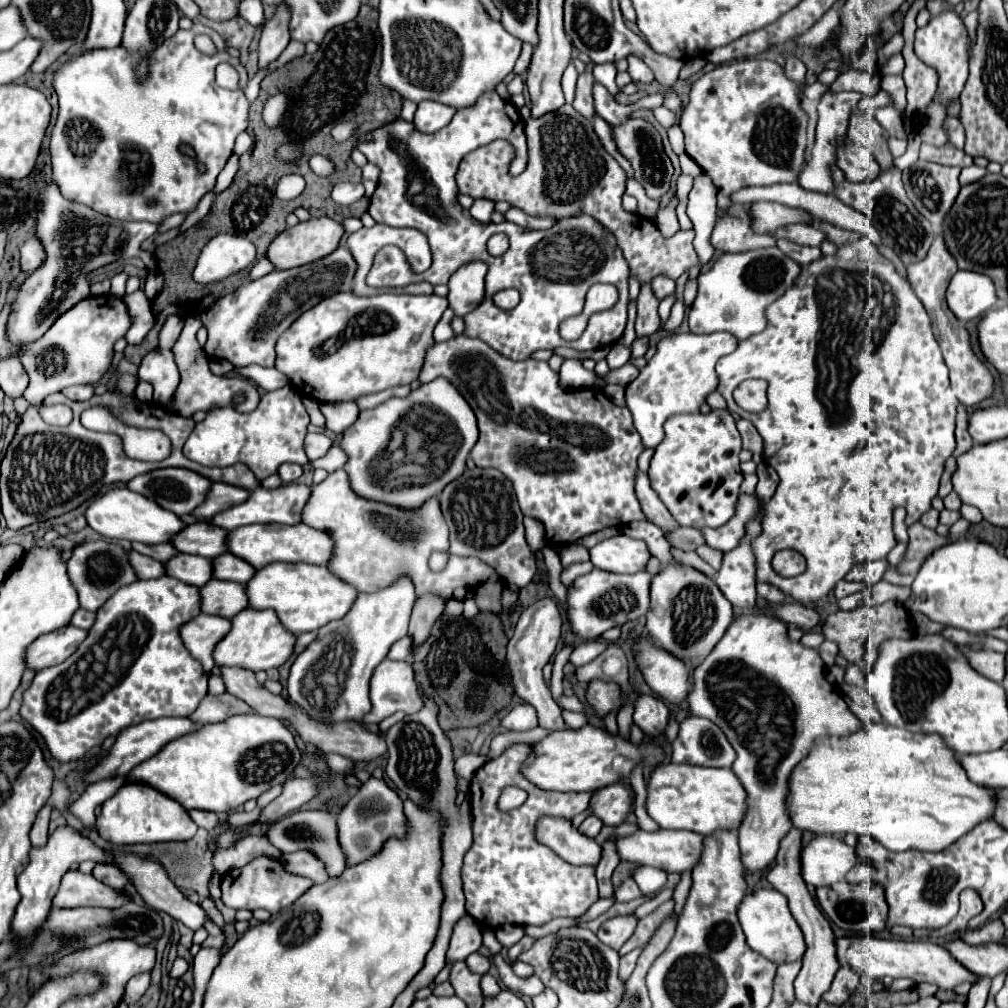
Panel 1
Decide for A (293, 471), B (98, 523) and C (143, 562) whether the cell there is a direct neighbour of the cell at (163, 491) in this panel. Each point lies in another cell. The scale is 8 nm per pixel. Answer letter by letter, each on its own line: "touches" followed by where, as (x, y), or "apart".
A: apart
B: touches (153, 500)
C: apart

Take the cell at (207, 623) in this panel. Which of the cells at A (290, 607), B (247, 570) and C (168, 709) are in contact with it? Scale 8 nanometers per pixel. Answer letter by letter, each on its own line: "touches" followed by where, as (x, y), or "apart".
A: apart
B: apart
C: touches (188, 649)

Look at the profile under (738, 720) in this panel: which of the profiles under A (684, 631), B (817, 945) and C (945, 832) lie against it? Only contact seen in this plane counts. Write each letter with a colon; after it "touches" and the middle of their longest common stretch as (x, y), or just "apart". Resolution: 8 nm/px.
A: touches (715, 645)
B: touches (780, 842)
C: touches (807, 757)

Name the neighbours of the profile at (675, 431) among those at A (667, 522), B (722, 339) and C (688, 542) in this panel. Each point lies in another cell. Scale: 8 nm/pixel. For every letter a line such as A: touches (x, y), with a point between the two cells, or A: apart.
A: touches (662, 502)
B: touches (667, 420)
C: touches (691, 527)

